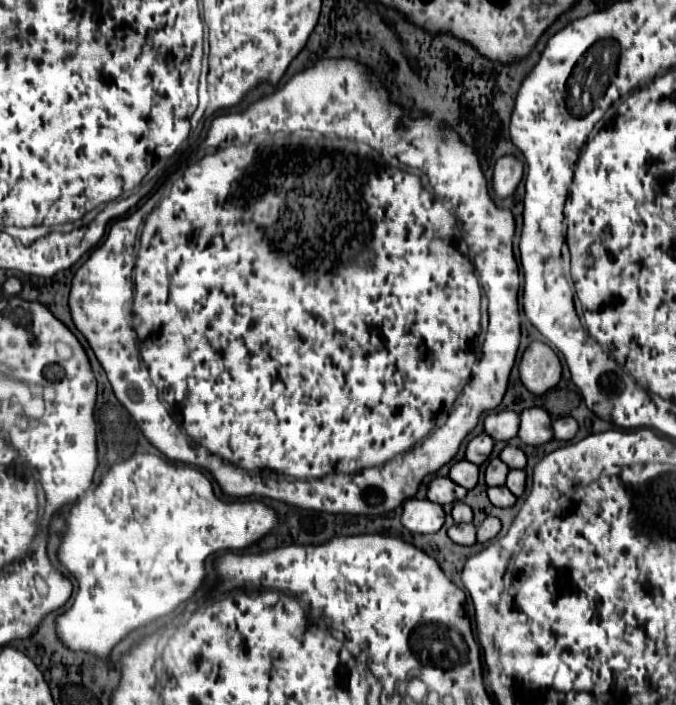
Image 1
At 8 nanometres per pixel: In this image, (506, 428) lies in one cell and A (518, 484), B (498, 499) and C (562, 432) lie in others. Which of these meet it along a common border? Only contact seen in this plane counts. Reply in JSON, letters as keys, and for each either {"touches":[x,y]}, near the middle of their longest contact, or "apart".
{"A":"apart","B":"apart","C":"apart"}

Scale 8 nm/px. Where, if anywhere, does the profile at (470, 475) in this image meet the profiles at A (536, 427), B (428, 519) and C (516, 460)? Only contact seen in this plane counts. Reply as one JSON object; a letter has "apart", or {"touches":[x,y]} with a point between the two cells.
{"A":"apart","B":"apart","C":"apart"}

